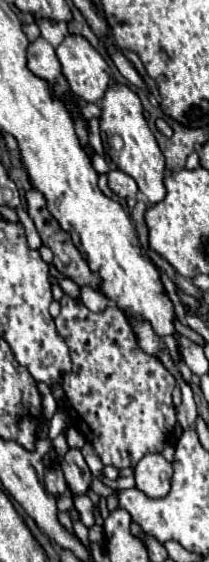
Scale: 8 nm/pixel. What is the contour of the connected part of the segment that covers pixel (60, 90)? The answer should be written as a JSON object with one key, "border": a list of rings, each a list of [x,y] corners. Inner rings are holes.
{"border":[[[38,37],[34,43],[30,43],[26,55],[28,55],[28,69],[32,73],[36,73],[40,79],[48,81],[52,85],[56,97],[62,99],[64,95],[70,93],[68,83],[66,83],[62,69],[60,69],[60,61],[56,57],[56,51],[48,41]]]}

